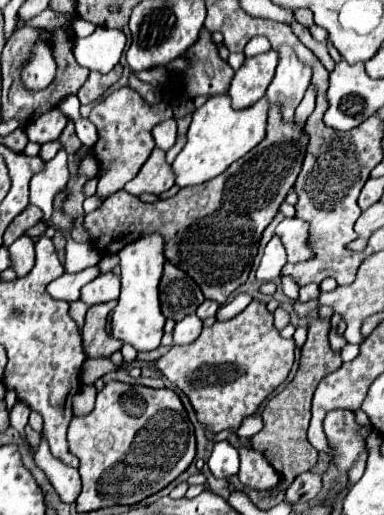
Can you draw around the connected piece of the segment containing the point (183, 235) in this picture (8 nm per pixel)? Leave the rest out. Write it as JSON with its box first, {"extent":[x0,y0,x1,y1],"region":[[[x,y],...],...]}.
{"extent":[85,107,307,305],"region":[[[271,107],[265,139],[223,171],[223,175],[199,187],[183,187],[175,197],[155,203],[143,203],[127,191],[117,191],[107,197],[99,209],[85,215],[85,231],[101,255],[115,255],[143,235],[159,233],[167,243],[165,259],[185,273],[191,273],[205,293],[205,299],[223,305],[227,297],[247,281],[261,233],[293,187],[305,147],[307,135],[303,129],[293,123],[283,123],[279,107]]]}

